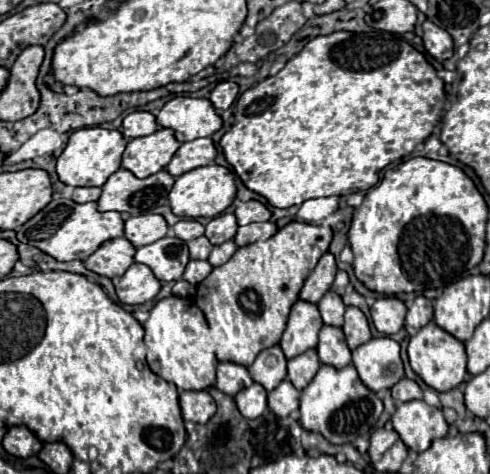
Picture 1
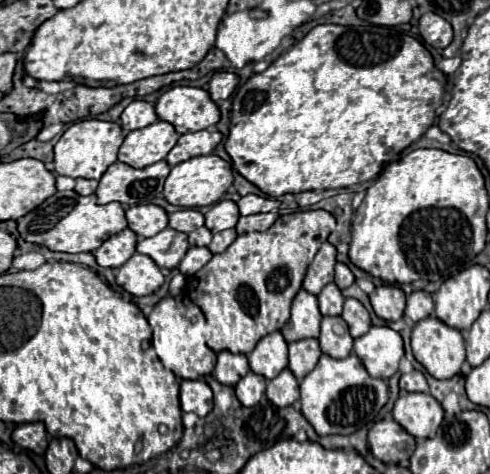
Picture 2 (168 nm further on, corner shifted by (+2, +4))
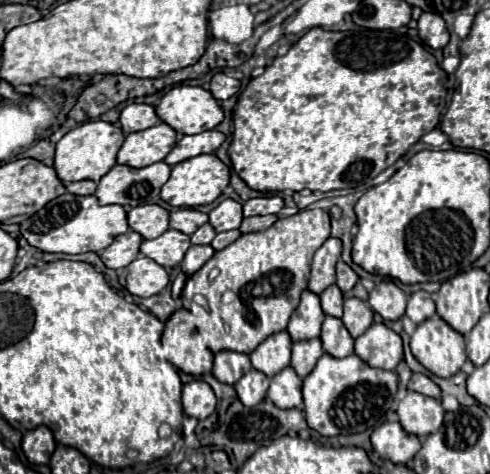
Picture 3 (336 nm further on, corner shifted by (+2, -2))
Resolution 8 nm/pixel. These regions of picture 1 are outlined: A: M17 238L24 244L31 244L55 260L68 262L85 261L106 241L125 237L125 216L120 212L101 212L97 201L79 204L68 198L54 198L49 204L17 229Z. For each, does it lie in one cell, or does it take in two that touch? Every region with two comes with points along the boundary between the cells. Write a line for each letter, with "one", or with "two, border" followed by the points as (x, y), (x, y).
A: one

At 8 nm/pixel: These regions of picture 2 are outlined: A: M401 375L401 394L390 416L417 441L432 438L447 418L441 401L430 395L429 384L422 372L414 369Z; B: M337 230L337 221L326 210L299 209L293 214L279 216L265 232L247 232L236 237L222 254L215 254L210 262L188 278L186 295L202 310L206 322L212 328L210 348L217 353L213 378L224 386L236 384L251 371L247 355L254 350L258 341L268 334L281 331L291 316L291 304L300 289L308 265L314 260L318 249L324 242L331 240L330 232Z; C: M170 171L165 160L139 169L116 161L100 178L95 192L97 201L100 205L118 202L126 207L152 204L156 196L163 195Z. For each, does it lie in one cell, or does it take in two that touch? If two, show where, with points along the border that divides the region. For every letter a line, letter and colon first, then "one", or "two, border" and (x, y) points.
A: two, border (401, 393), (407, 391), (428, 393)
B: two, border (217, 353), (227, 350), (246, 355)
C: one

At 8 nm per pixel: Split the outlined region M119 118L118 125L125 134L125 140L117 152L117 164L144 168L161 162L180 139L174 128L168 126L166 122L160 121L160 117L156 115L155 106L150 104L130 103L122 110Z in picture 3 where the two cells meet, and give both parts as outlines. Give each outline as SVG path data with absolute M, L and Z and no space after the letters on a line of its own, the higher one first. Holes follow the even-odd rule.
M130 103L120 113L118 125L123 134L146 130L159 124L160 117L156 115L155 106L145 103Z
M160 121L156 126L125 135L124 144L117 152L117 164L144 168L161 162L179 141L174 128Z

